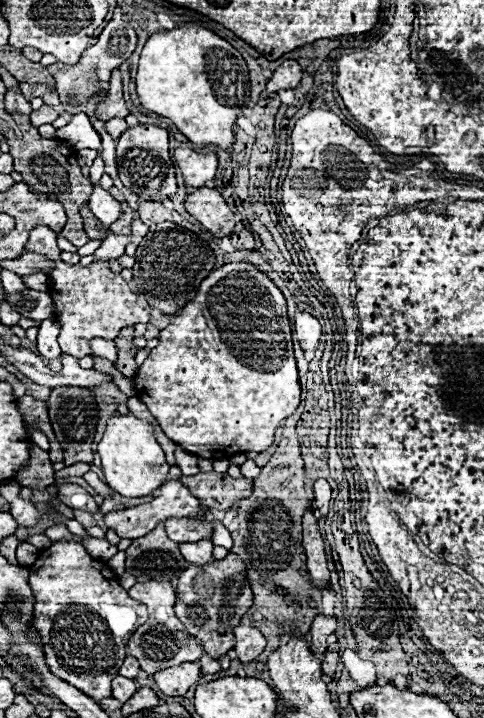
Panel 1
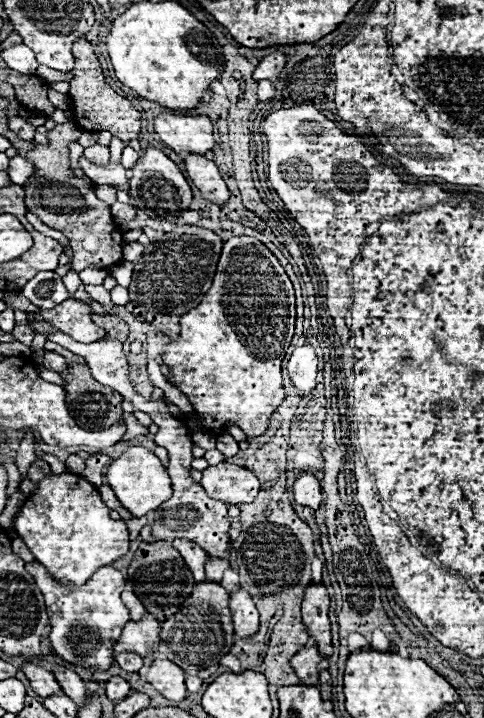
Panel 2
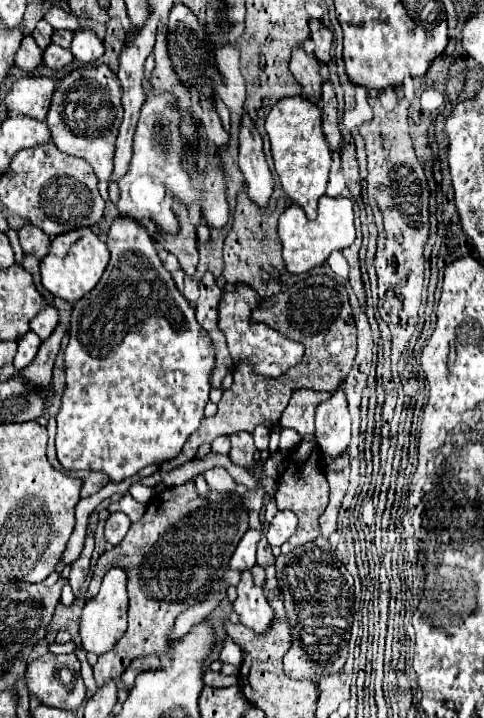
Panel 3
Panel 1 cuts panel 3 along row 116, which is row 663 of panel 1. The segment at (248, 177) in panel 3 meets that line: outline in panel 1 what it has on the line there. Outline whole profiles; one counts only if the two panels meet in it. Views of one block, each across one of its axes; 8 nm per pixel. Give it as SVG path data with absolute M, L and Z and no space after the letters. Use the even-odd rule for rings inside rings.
M240 624L234 630L234 634L236 634L234 650L238 654L238 660L242 664L254 662L262 654L262 650L266 646L266 638L254 626L244 626L244 624Z

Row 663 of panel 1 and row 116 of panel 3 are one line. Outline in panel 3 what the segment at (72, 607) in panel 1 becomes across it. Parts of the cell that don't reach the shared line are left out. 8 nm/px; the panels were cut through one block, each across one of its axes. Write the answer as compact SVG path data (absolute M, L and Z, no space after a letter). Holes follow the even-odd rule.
M88 64L68 72L60 80L46 116L54 146L64 154L88 162L94 168L98 180L106 182L112 178L112 154L116 150L116 134L120 128L120 118L124 114L120 98L122 86L116 74L106 64Z

